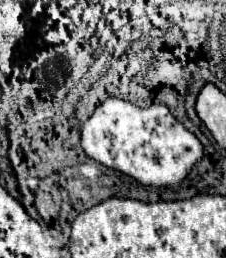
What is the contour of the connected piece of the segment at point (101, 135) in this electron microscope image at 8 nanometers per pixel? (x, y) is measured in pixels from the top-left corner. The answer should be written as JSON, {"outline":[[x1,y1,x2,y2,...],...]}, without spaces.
{"outline":[[107,99,95,109,81,129,81,147,97,163,149,187,177,187,203,159,201,141,173,117,169,107,141,109,121,99]]}

